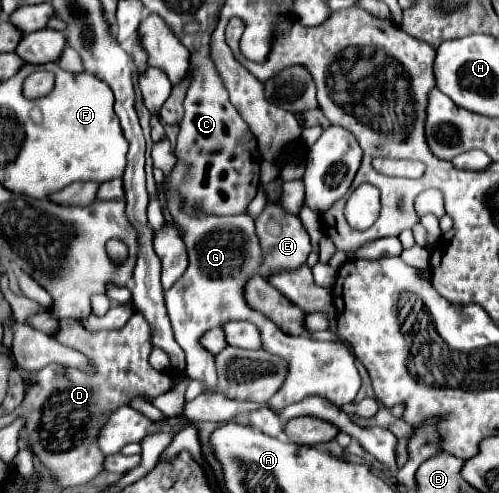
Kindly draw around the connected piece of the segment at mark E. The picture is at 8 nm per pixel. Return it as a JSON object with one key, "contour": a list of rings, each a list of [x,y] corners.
{"contour":[[[271,203],[263,209],[263,213],[255,219],[255,233],[259,237],[259,245],[263,249],[263,265],[259,267],[259,275],[265,277],[271,273],[271,269],[299,269],[299,265],[305,265],[309,253],[311,253],[311,243],[305,227],[301,225],[301,219],[295,215],[287,215],[279,203]]]}

